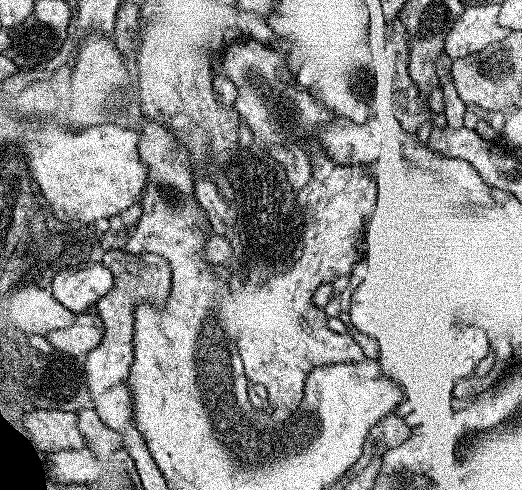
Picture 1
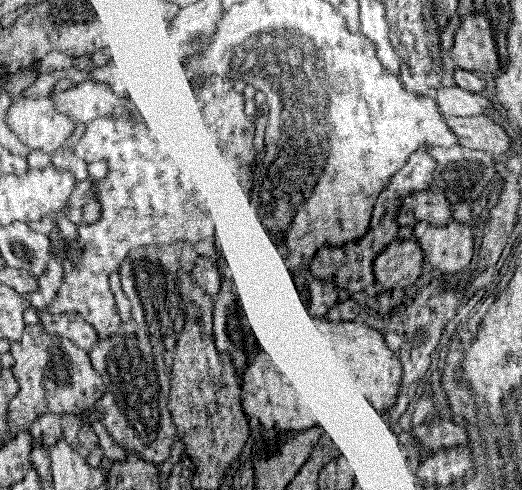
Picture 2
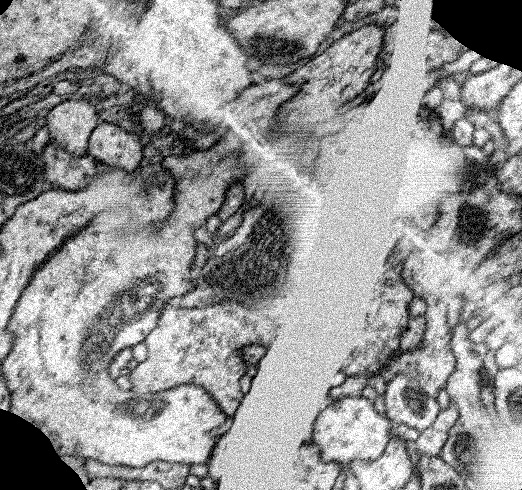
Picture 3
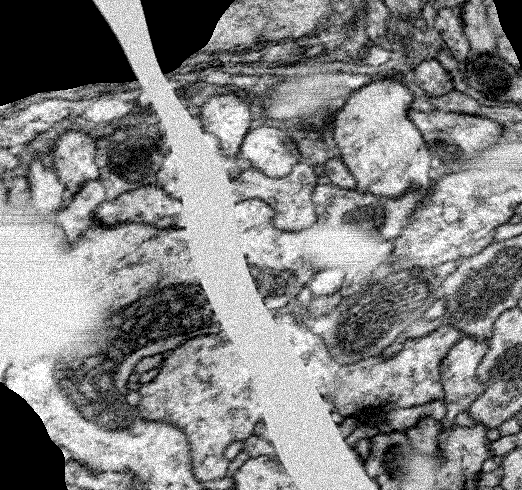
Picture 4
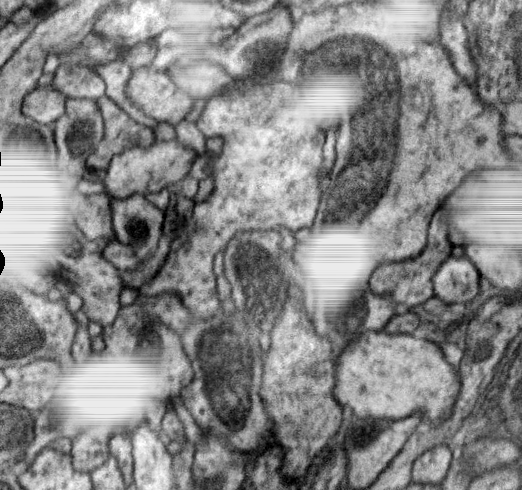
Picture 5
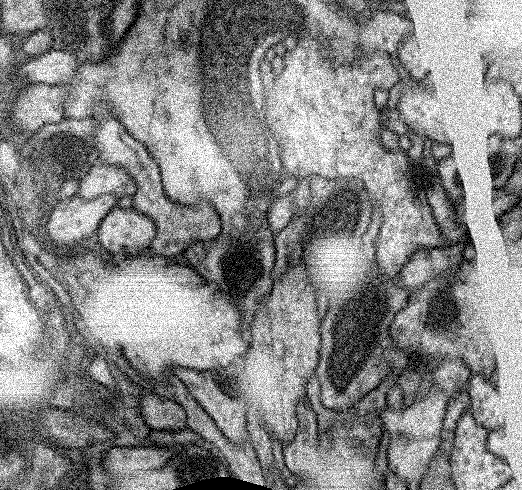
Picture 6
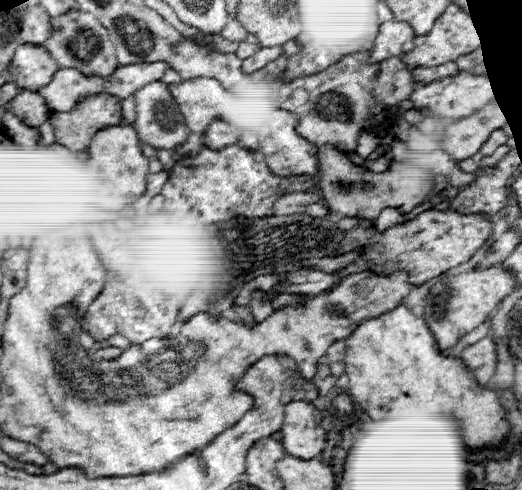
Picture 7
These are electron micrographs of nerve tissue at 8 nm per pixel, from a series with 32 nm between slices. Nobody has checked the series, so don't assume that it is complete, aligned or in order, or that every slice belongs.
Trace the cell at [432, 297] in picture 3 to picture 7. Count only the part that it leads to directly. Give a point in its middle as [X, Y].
[200, 100]

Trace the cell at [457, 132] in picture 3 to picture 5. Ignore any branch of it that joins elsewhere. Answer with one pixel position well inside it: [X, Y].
[153, 464]

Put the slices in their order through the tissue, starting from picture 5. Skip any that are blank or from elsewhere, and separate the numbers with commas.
5, 2, 6, 4, 1, 7, 3

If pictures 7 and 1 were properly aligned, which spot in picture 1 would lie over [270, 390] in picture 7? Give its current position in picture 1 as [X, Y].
[138, 289]

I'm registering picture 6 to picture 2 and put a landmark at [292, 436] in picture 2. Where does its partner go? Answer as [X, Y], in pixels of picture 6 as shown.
[204, 374]

